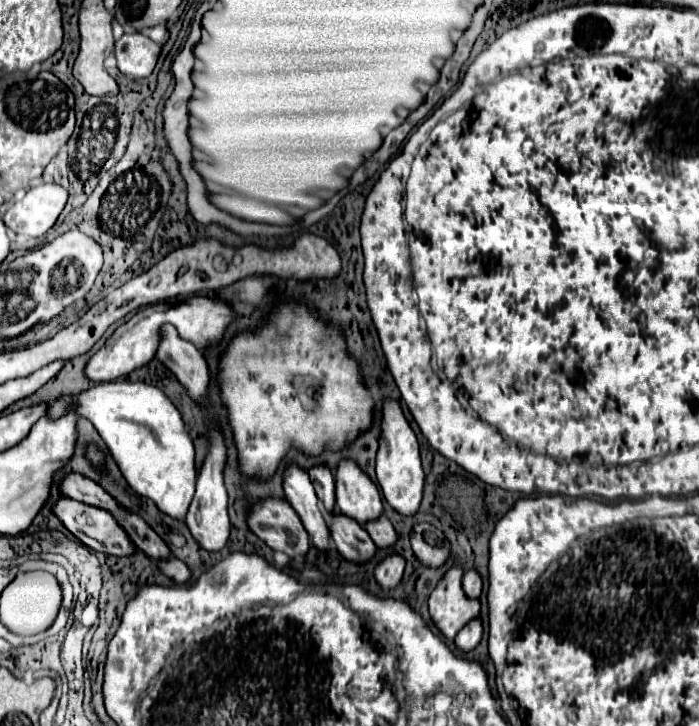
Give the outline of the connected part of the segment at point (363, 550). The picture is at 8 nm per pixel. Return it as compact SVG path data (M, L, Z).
M338 511L330 513L326 521L330 527L332 541L336 543L336 549L342 557L350 561L368 561L374 555L376 545L358 521Z

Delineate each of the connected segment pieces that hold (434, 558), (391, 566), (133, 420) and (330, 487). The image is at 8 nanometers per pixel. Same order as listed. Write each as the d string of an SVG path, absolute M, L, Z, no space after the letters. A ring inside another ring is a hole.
M416 525L416 527L412 529L412 533L410 533L412 549L414 549L416 557L418 557L424 565L440 567L440 565L448 559L450 551L448 551L448 547L446 547L446 545L442 545L442 547L438 547L438 545L430 545L430 543L424 539L422 531L424 531L424 529L422 529L422 525Z
M388 553L374 569L376 581L382 587L396 587L404 573L404 557L400 553Z
M116 381L102 383L80 395L60 397L50 403L48 417L56 419L58 415L64 415L70 401L76 401L78 415L92 421L126 483L138 495L152 499L160 511L176 519L184 519L186 507L194 495L196 467L192 439L174 403L158 387Z
M316 465L308 471L310 481L316 489L318 499L324 503L326 511L334 511L334 477L326 465Z

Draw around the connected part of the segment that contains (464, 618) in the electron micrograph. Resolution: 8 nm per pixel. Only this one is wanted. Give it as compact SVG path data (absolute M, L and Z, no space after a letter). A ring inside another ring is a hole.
M454 563L438 581L428 599L430 615L436 627L448 639L454 639L456 633L464 627L464 623L468 623L480 613L480 601L470 599L462 589L462 575L462 565Z

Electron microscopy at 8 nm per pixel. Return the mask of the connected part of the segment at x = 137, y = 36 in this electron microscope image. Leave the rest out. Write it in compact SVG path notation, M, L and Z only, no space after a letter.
M124 33L114 47L118 69L132 79L148 77L158 61L162 47L142 33Z

